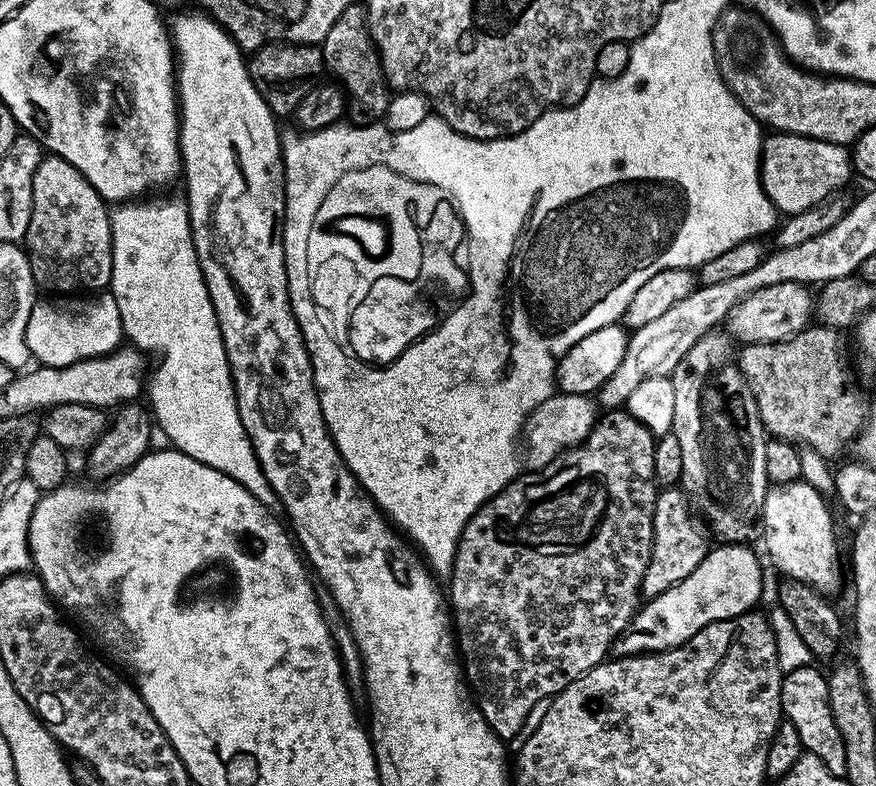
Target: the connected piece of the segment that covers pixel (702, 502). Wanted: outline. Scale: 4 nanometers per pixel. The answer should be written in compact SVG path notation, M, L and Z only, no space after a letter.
M713 330L698 338L698 342L694 342L690 350L686 350L686 358L678 362L670 377L674 386L674 422L671 435L678 438L678 447L682 450L679 487L683 488L688 497L693 513L707 525L715 539L717 536L717 541L747 545L748 539L755 532L757 535L758 525L764 514L764 499L770 487L766 474L766 446L769 437L756 409L756 397L742 374L734 348L732 352L733 344L727 331Z

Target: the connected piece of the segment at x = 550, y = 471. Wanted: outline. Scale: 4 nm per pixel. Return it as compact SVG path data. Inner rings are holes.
M608 410L597 419L595 426L592 428L590 435L585 438L575 448L570 448L566 452L555 456L544 468L539 470L529 471L529 476L525 474L517 475L515 480L510 481L503 490L494 498L490 498L482 507L473 514L470 522L465 526L460 535L460 542L458 550L456 551L456 558L452 563L452 570L450 573L450 581L452 580L452 592L450 588L450 608L454 613L454 635L458 641L458 652L462 657L462 667L467 683L470 685L471 691L474 693L474 699L480 705L480 713L484 715L484 721L490 726L490 730L494 730L494 734L500 737L505 742L516 740L520 735L523 723L526 722L526 716L530 714L530 710L542 698L547 696L554 697L561 692L566 686L570 686L570 682L574 682L578 678L586 675L591 668L604 663L606 657L611 653L612 644L623 634L624 629L627 628L628 623L631 622L632 617L636 615L638 609L642 604L642 593L640 587L644 581L646 574L646 566L650 566L650 554L652 553L652 539L654 538L654 506L656 505L656 493L658 485L656 482L656 475L654 474L654 450L656 449L657 437L652 435L650 430L646 430L646 426L642 426L642 422L638 422L627 412L627 410Z

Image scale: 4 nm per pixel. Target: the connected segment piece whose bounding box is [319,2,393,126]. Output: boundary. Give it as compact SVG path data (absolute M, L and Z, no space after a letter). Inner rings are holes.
M353 2L349 8L342 10L338 22L330 26L324 43L319 45L324 55L324 66L333 72L335 83L344 90L346 97L346 116L353 125L379 124L384 119L393 93L384 78L384 67L380 65L380 53L372 43L368 33L368 18L363 3Z

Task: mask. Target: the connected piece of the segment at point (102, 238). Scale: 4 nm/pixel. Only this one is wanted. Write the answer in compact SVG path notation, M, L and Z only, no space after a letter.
M45 155L38 170L34 170L26 251L37 289L49 288L52 294L95 294L112 283L109 205L61 156Z

